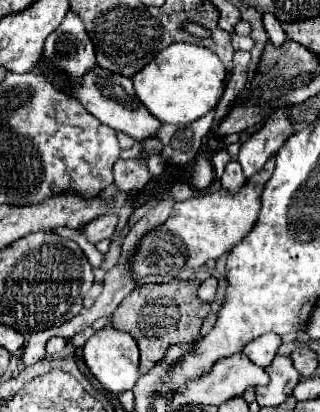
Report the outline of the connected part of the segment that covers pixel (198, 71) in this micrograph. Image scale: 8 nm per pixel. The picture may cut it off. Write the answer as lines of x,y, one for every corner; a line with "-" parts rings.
170,44
134,76
134,88
142,104
160,122
184,126
218,106
226,88
226,76
228,72
222,60
212,50
196,44

